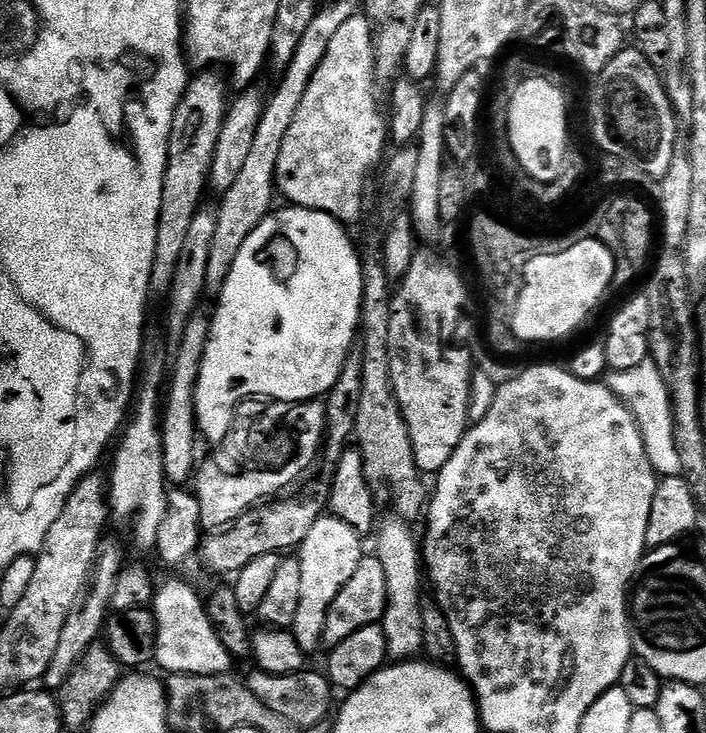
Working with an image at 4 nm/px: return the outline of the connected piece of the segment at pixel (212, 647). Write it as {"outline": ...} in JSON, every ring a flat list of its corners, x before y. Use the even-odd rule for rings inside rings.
{"outline":[[168,580,156,589,154,597,156,614,155,663,165,668,165,673,181,676,223,676,234,664,234,658,222,646,216,627,210,622,205,601,188,584]]}

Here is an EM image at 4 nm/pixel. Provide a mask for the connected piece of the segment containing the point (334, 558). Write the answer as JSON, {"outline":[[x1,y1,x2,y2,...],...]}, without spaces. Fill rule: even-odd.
{"outline":[[324,514,314,522,305,540,298,547,298,559,302,566,302,598,298,601,298,615,290,629,298,646,302,646,305,654,312,654,321,647,324,639,324,623,330,610,330,602,338,598,342,586,350,582,354,570,358,570,358,562,365,556,365,549,360,549,362,537,346,522,331,514]]}

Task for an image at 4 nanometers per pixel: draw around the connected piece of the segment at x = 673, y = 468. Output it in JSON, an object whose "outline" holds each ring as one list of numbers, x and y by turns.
{"outline":[[649,358,642,362,642,366,634,366,634,370,612,372,606,383,612,393,632,412,657,477,679,476,682,461,678,458,678,442,674,440,672,403,666,390,666,382,662,382,662,374,658,374,655,362]]}

